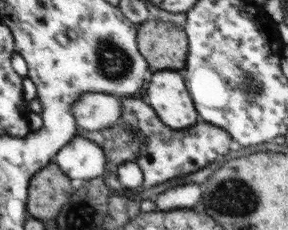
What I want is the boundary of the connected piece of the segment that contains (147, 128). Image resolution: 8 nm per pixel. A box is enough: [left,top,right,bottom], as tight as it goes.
[77,97,232,189]

